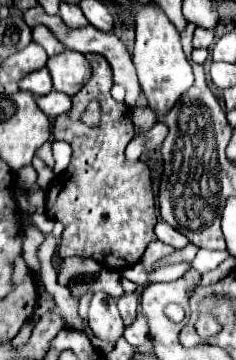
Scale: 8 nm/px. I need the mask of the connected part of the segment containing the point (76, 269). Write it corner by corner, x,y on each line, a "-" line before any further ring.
65,258
59,268
59,284
69,286
69,282
73,278
79,278
85,274
95,276
99,270
101,270
101,266
91,258

